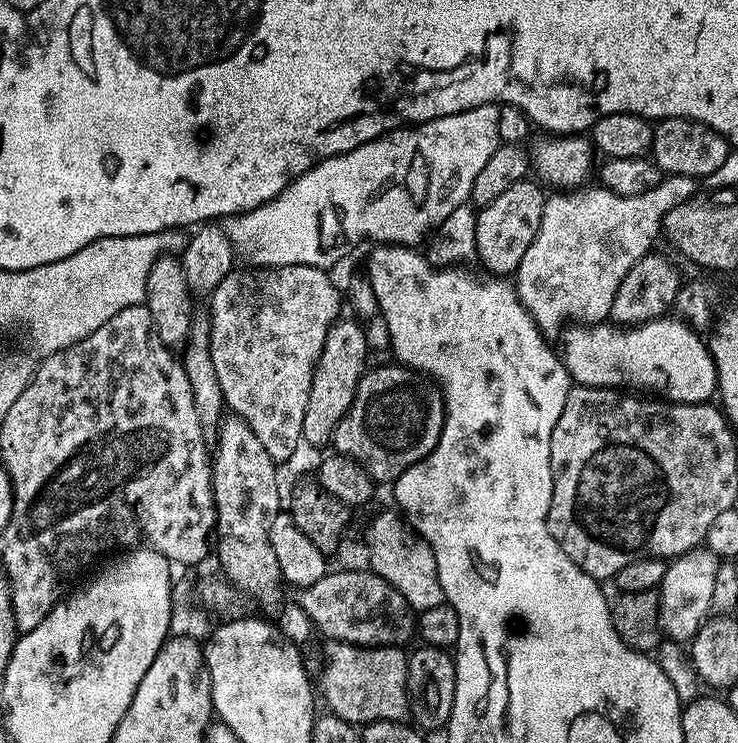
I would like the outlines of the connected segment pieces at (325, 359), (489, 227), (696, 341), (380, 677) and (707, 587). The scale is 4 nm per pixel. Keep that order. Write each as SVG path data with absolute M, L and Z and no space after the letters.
M337 319L328 329L326 342L316 360L314 378L310 386L310 402L306 402L306 418L302 418L302 440L305 445L325 444L332 439L338 422L348 415L358 390L358 382L366 371L368 360L368 340L364 332L355 324L357 321Z
M525 178L514 182L514 186L509 186L500 197L494 198L494 202L483 205L477 211L476 260L488 271L485 273L496 278L508 278L515 273L526 250L530 250L530 242L534 242L534 234L538 234L546 199L543 190L535 179Z
M680 318L668 319L647 320L645 324L635 326L621 326L615 322L573 323L565 327L562 332L562 337L564 336L562 359L566 370L572 375L577 385L586 388L614 388L617 390L645 388L648 391L645 393L655 394L674 404L709 403L718 392L716 363L712 357L712 349L705 341L704 344L700 341L701 333L691 324Z
M328 642L324 648L324 669L320 672L318 692L328 703L327 711L353 726L373 724L379 720L403 721L408 710L408 656L400 646L391 648L359 648L356 644Z
M707 546L690 550L675 557L668 564L658 593L660 598L659 630L669 641L690 642L709 619L714 598L714 574L718 574L721 557L713 554Z

